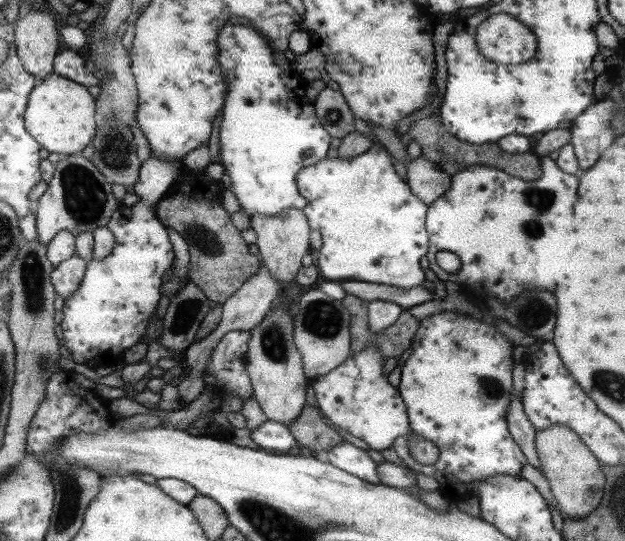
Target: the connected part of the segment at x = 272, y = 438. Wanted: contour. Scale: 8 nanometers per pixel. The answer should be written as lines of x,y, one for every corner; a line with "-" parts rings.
274,421
263,422
263,424
260,424
260,428
255,428
251,432
251,440
261,450
268,450
269,452
277,452
279,454
287,453
295,445
298,445
290,428

